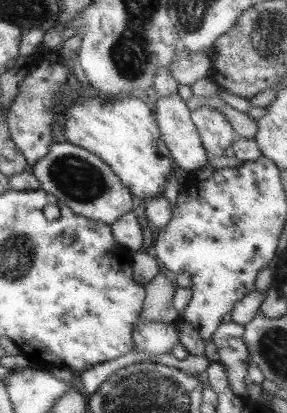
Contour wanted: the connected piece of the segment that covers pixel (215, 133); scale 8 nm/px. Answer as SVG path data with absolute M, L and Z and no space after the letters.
M210 105L191 111L191 119L201 136L207 154L224 155L224 150L233 144L236 132L227 116Z

